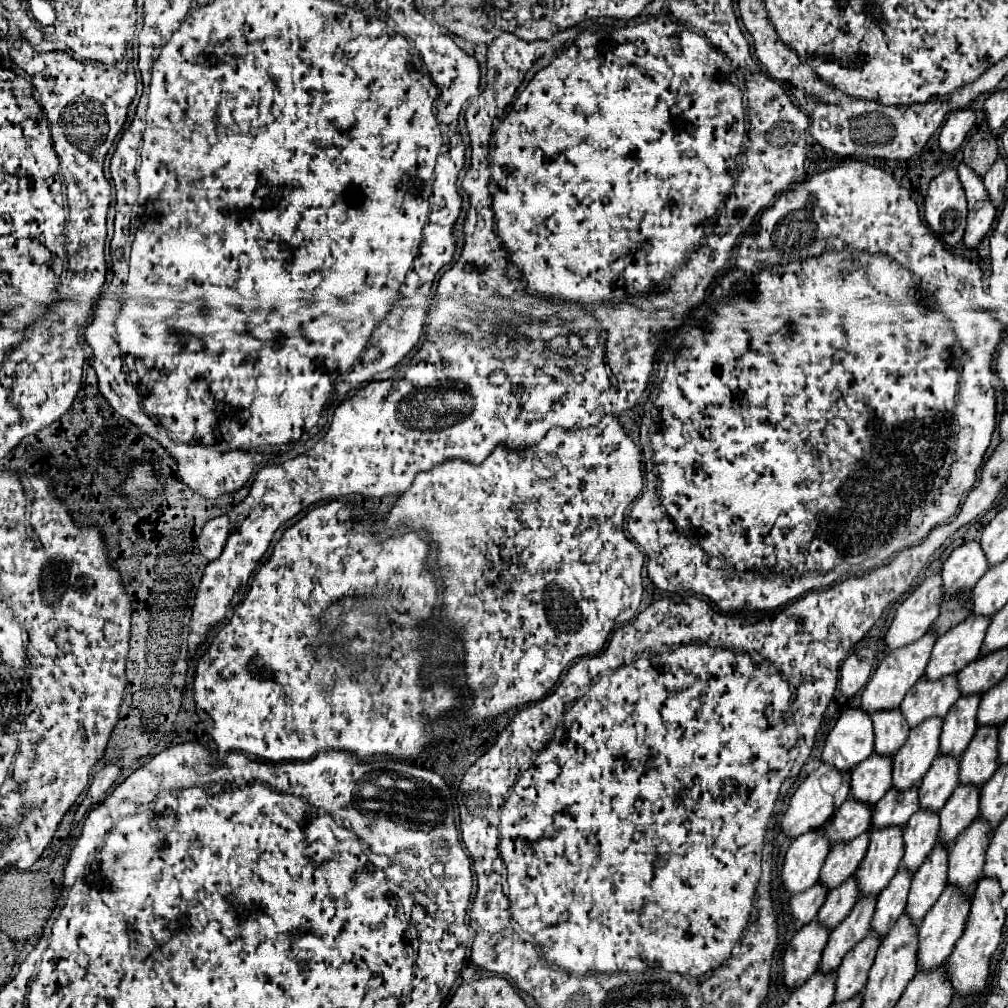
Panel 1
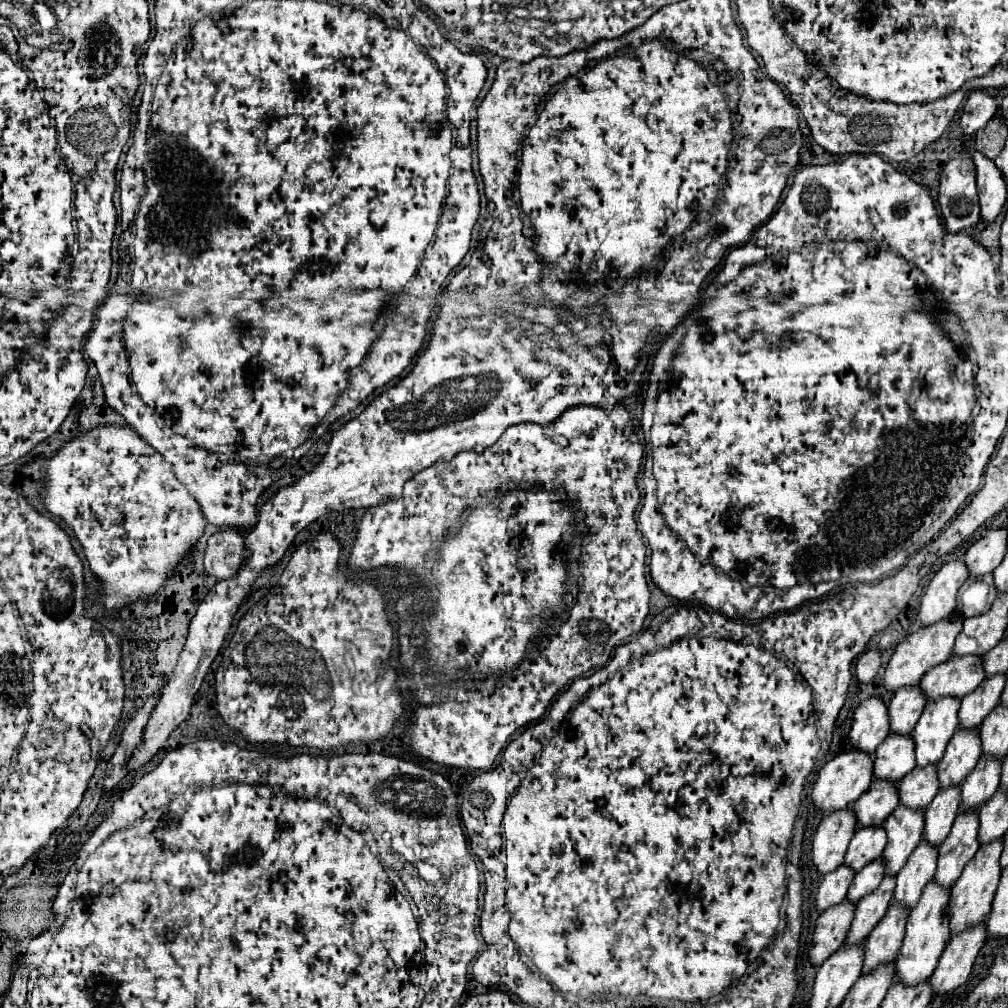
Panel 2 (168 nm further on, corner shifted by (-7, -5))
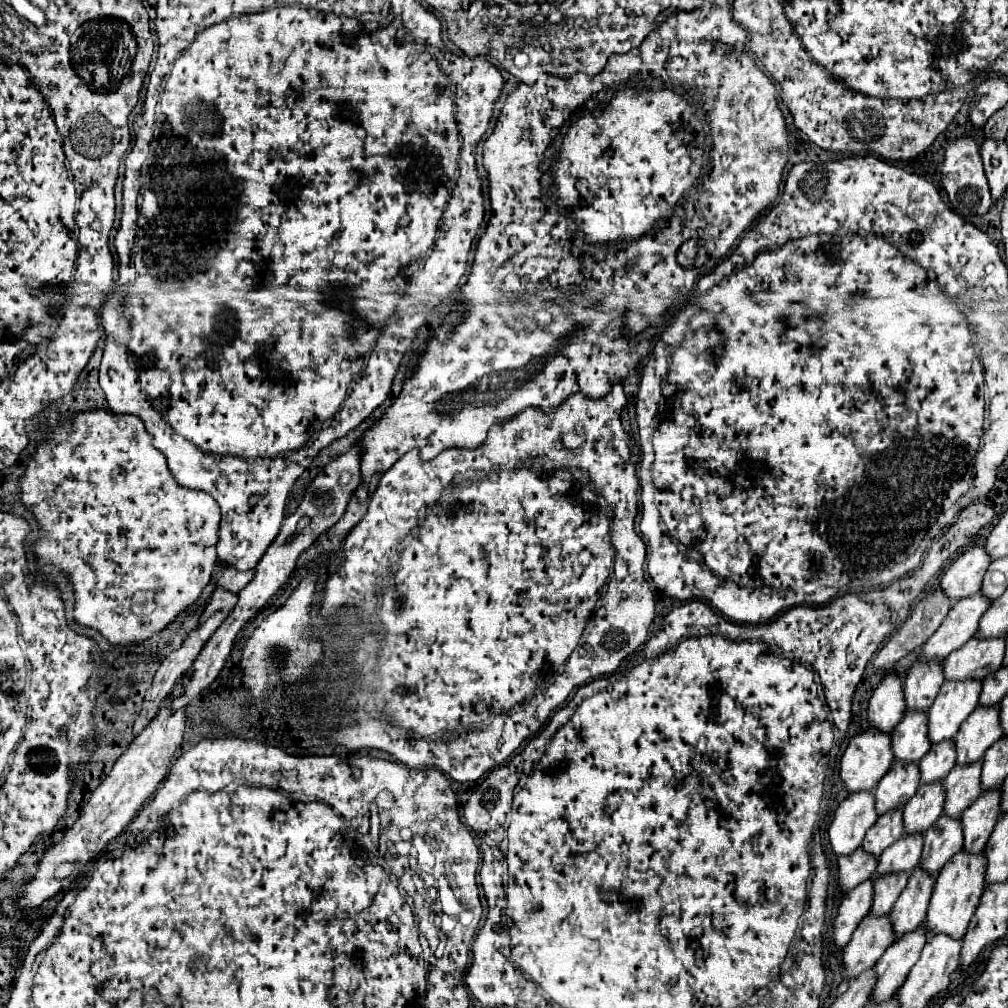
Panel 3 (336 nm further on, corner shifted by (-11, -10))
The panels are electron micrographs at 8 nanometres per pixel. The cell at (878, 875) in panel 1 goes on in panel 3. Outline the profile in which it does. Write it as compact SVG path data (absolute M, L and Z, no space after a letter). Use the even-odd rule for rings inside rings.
M942 781L920 785L916 795L904 805L904 827L908 833L926 831L942 815Z

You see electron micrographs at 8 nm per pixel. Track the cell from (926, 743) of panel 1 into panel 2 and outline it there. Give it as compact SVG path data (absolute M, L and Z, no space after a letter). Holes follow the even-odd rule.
M940 698L926 704L912 732L918 768L938 764L938 760L942 760L944 750L958 728L958 708L960 700L954 698Z

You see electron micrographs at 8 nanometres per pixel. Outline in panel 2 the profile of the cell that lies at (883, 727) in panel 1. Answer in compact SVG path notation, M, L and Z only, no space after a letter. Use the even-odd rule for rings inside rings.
M918 686L898 690L888 704L890 732L910 736L910 732L914 732L914 724L918 722L924 706L926 706L926 700L918 690Z

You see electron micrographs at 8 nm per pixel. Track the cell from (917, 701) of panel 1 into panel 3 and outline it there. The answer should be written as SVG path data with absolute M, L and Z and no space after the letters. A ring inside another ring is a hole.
M972 637L956 653L950 653L944 659L944 677L946 679L984 679L992 671L1002 667L1002 653L1006 647L1006 637L982 639Z

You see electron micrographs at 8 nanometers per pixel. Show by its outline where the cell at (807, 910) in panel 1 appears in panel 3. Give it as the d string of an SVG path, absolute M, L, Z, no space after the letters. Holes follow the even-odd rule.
M858 847L854 855L838 857L840 889L850 891L864 879L870 879L874 875L874 865L878 865L878 857L866 853L862 847Z

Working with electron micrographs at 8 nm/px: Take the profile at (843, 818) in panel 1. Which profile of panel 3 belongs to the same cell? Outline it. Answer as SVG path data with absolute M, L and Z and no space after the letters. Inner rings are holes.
M892 765L874 791L878 815L898 809L918 791L918 787L918 765L906 765L906 769L902 769L902 765Z

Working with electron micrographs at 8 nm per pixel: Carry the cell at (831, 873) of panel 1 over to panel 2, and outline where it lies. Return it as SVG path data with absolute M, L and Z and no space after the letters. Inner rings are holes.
M862 828L850 840L850 846L844 858L844 866L848 866L854 872L860 872L866 864L882 856L884 846L886 846L884 828Z

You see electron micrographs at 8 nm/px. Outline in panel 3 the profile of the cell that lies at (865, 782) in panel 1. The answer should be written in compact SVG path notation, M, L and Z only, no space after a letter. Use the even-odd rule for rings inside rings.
M906 711L892 731L894 759L900 763L918 763L930 749L926 741L926 713Z

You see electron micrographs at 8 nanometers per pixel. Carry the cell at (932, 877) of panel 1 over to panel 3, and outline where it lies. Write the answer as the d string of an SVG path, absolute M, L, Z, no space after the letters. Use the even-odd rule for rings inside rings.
M996 789L996 793L982 793L960 817L964 827L964 849L968 849L970 853L980 853L986 847L990 833L994 831L994 825L998 821L998 793L1002 793L1002 789Z

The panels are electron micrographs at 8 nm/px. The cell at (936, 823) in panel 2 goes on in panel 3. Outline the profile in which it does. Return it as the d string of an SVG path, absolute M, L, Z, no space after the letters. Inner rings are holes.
M982 761L978 765L954 765L954 769L948 773L944 787L946 787L946 803L944 813L950 817L960 817L960 813L976 801L976 797L982 793L982 787L978 785L978 773L982 771Z

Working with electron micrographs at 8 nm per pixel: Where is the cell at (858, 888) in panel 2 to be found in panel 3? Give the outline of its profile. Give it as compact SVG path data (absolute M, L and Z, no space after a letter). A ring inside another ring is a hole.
M914 833L914 837L904 835L880 855L876 873L910 871L918 865L918 857L922 857L922 833Z

